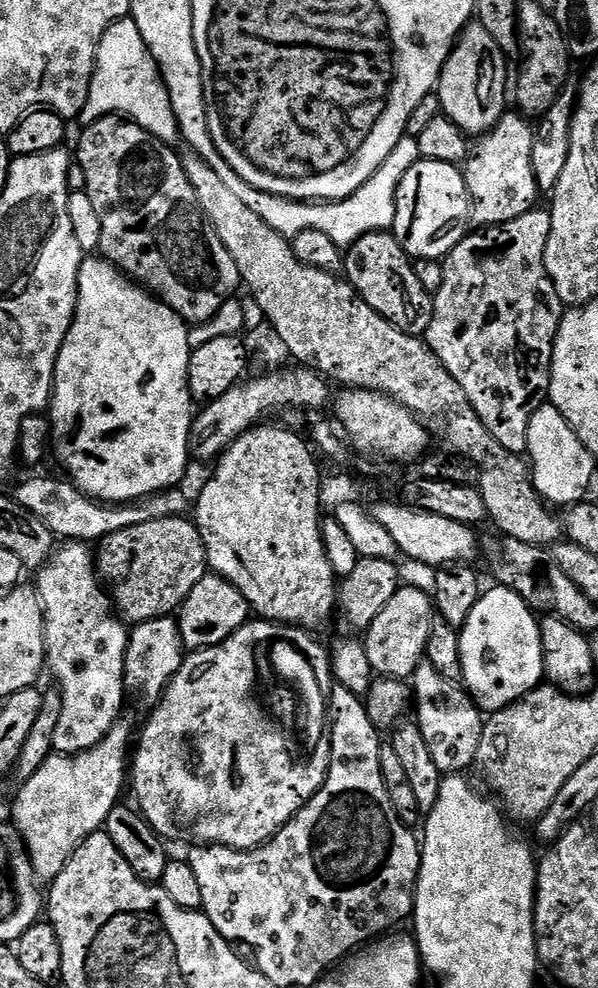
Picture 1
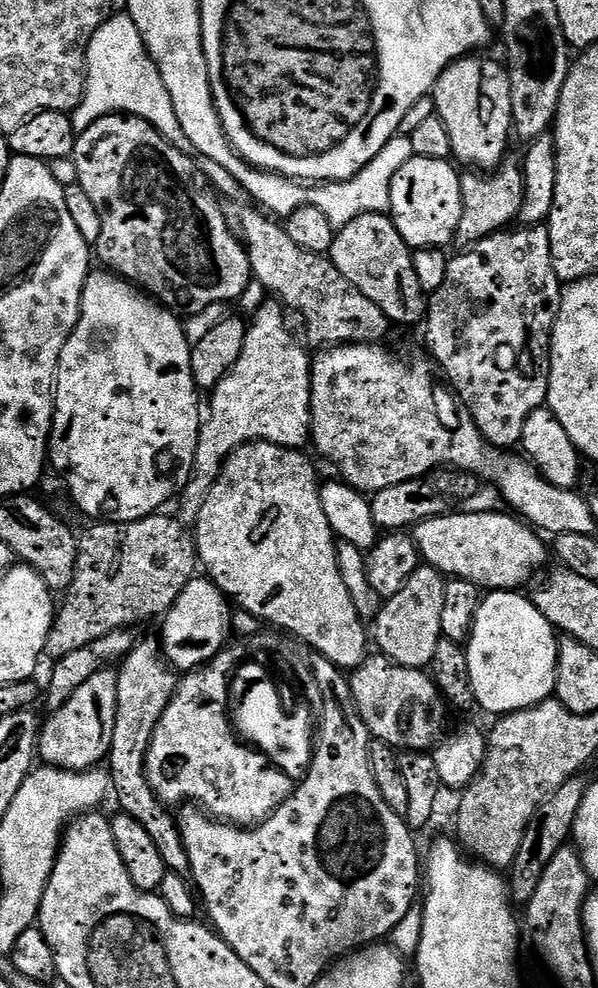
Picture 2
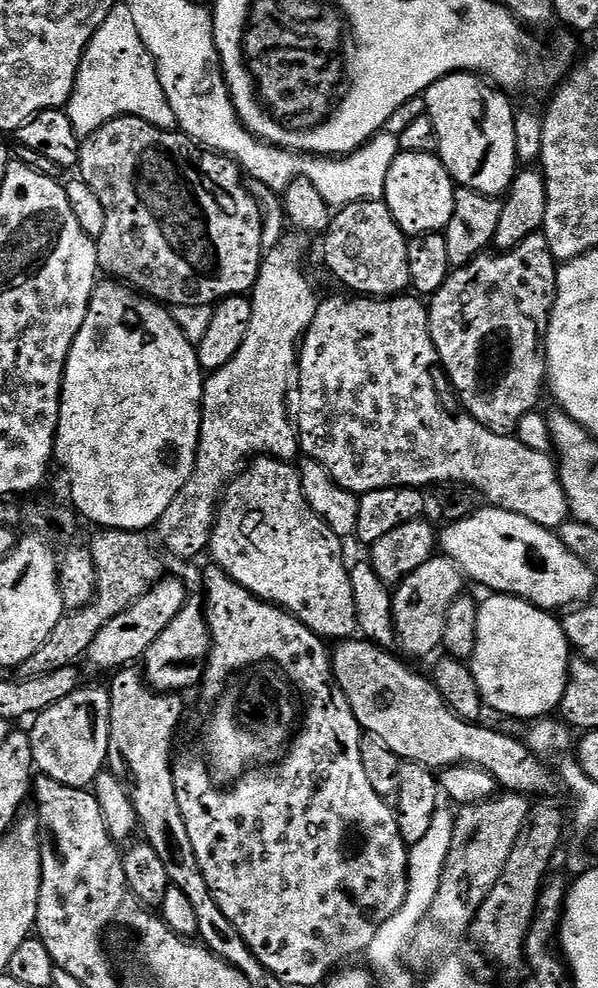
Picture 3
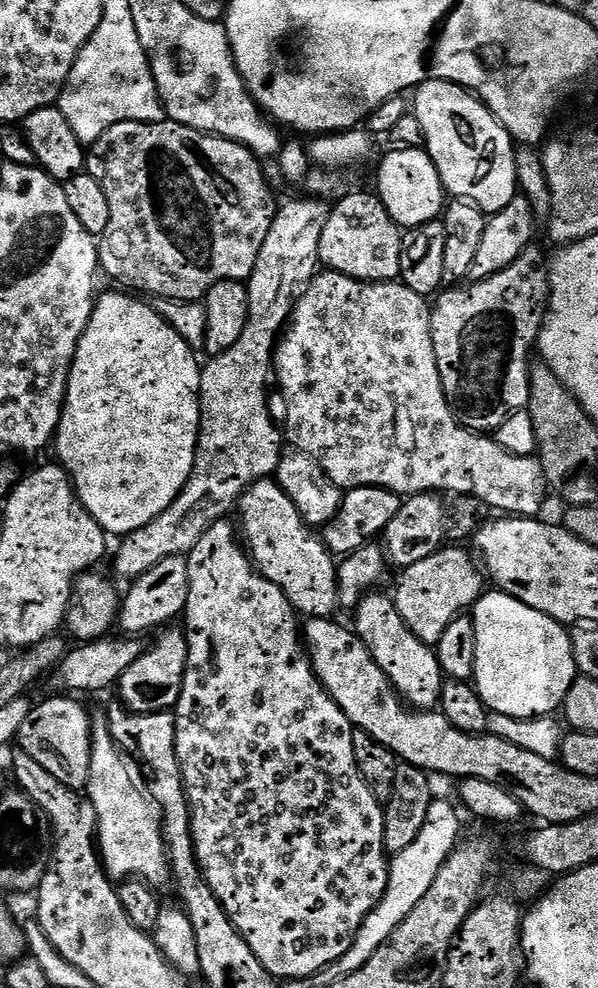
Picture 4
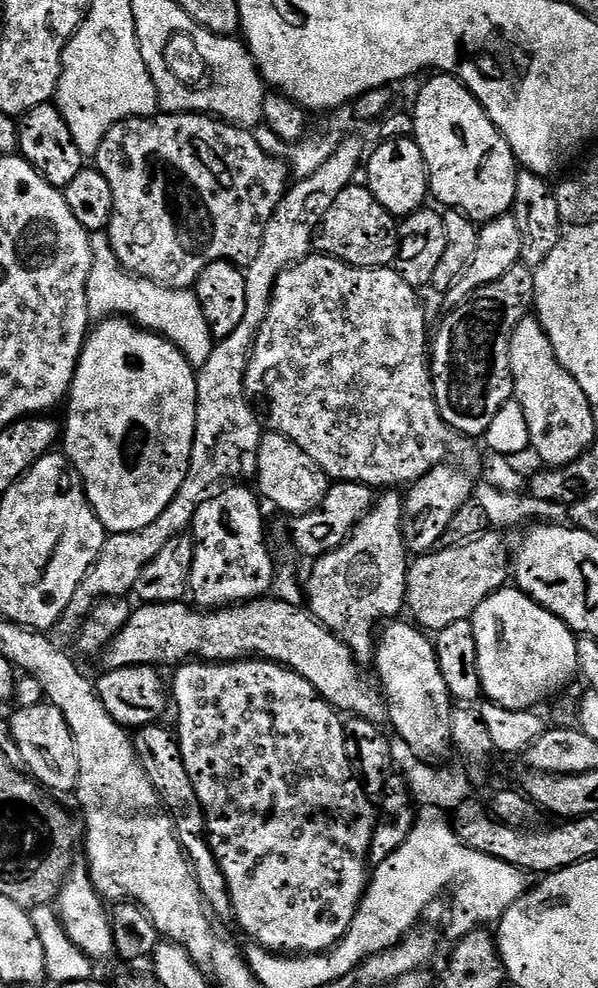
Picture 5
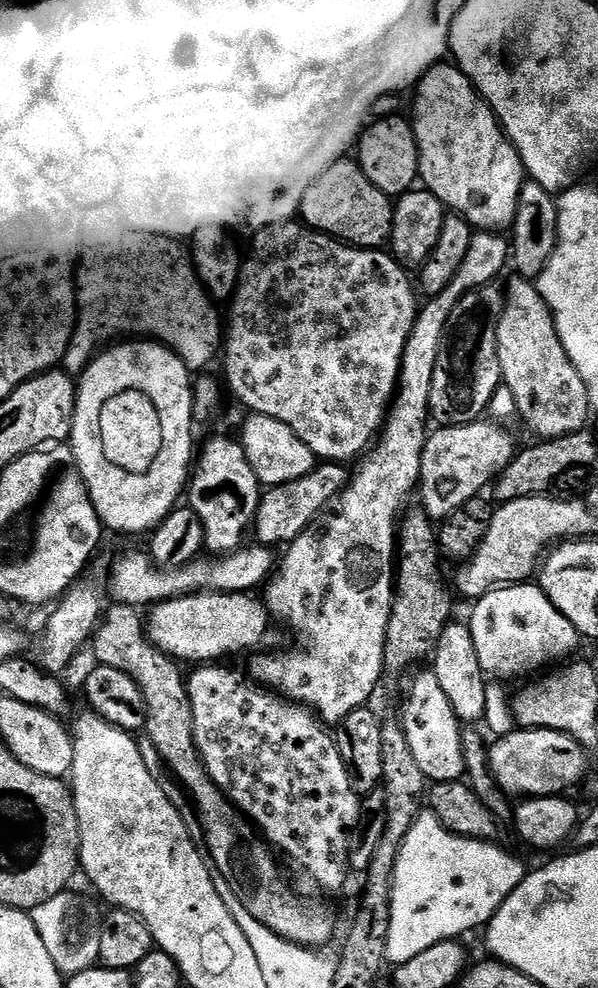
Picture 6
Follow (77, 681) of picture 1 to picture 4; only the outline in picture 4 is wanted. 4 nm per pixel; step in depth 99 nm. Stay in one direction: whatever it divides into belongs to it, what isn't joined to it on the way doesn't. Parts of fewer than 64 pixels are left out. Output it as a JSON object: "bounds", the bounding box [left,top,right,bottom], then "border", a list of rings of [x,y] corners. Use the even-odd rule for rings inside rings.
{"bounds":[18,695,92,790],"border":[[[59,695],[33,707],[32,713],[21,726],[18,747],[30,754],[34,762],[50,770],[50,774],[54,774],[54,778],[58,778],[58,782],[67,788],[84,790],[88,787],[92,757],[92,716],[76,701],[79,699]]]}

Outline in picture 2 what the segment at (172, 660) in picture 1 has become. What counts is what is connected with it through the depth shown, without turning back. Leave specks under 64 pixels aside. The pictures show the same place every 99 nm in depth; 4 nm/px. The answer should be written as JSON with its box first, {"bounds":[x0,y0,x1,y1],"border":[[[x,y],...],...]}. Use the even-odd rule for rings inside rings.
{"bounds":[106,635,191,877],"border":[[[155,635],[137,639],[135,646],[119,661],[116,672],[118,686],[118,710],[114,718],[114,738],[110,738],[110,750],[106,761],[110,773],[110,784],[114,796],[120,799],[119,811],[130,818],[142,822],[142,826],[150,834],[154,846],[158,846],[158,854],[162,854],[162,862],[170,872],[187,877],[191,873],[190,858],[186,854],[186,846],[182,842],[180,826],[175,815],[170,813],[169,805],[156,797],[156,791],[148,781],[146,758],[150,750],[150,742],[154,738],[154,730],[158,722],[162,722],[162,714],[166,714],[166,706],[170,706],[172,696],[176,692],[178,673],[164,658],[164,647]]]}

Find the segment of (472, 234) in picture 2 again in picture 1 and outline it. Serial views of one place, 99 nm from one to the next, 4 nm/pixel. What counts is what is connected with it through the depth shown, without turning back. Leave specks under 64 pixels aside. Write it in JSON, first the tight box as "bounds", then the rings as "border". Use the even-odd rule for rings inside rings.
{"bounds":[462,110,542,229],"border":[[[516,110],[505,111],[499,122],[475,141],[462,165],[473,229],[514,222],[514,218],[522,218],[522,214],[537,207],[536,199],[541,199],[542,193],[534,178],[534,162],[530,160],[533,151],[533,125]]]}

